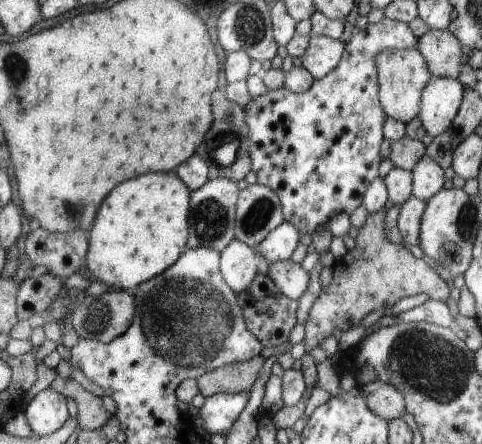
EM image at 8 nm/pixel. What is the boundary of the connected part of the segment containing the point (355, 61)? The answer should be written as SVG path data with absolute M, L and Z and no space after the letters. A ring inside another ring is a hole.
M383 17L379 22L375 24L367 23L365 30L355 30L353 36L347 42L345 47L344 56L341 59L339 66L335 71L329 72L327 76L321 78L321 80L315 80L313 86L304 93L294 93L290 89L285 87L279 88L279 90L269 90L265 92L263 96L257 96L252 98L252 106L244 108L245 122L248 128L249 138L249 156L251 161L251 170L257 174L257 180L260 185L265 185L277 194L283 208L283 216L285 221L296 225L301 233L311 234L313 230L317 230L319 226L327 223L327 220L335 214L335 212L345 212L345 214L351 214L358 206L361 206L364 200L364 195L367 194L368 187L371 186L373 180L377 178L379 174L379 164L381 164L381 144L383 144L383 127L388 120L388 113L384 111L384 105L380 101L380 81L379 81L379 69L377 68L377 56L389 50L391 48L397 49L410 49L415 48L419 43L419 39L413 35L413 32L409 28L408 24L401 21L389 20L387 17Z

